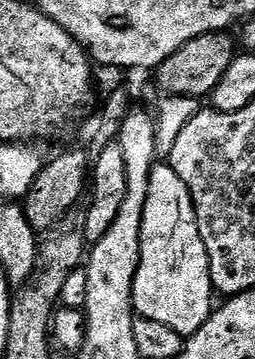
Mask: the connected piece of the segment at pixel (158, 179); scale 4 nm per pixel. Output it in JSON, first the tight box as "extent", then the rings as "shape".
{"extent":[133,165,213,337],"shape":[[[156,165],[149,177],[149,197],[145,197],[145,213],[141,221],[141,261],[133,281],[133,310],[138,318],[169,325],[169,329],[190,337],[197,333],[197,329],[201,329],[201,325],[205,325],[205,321],[211,316],[211,295],[213,296],[213,288],[209,253],[205,249],[205,241],[201,241],[189,189],[170,165]]]}

